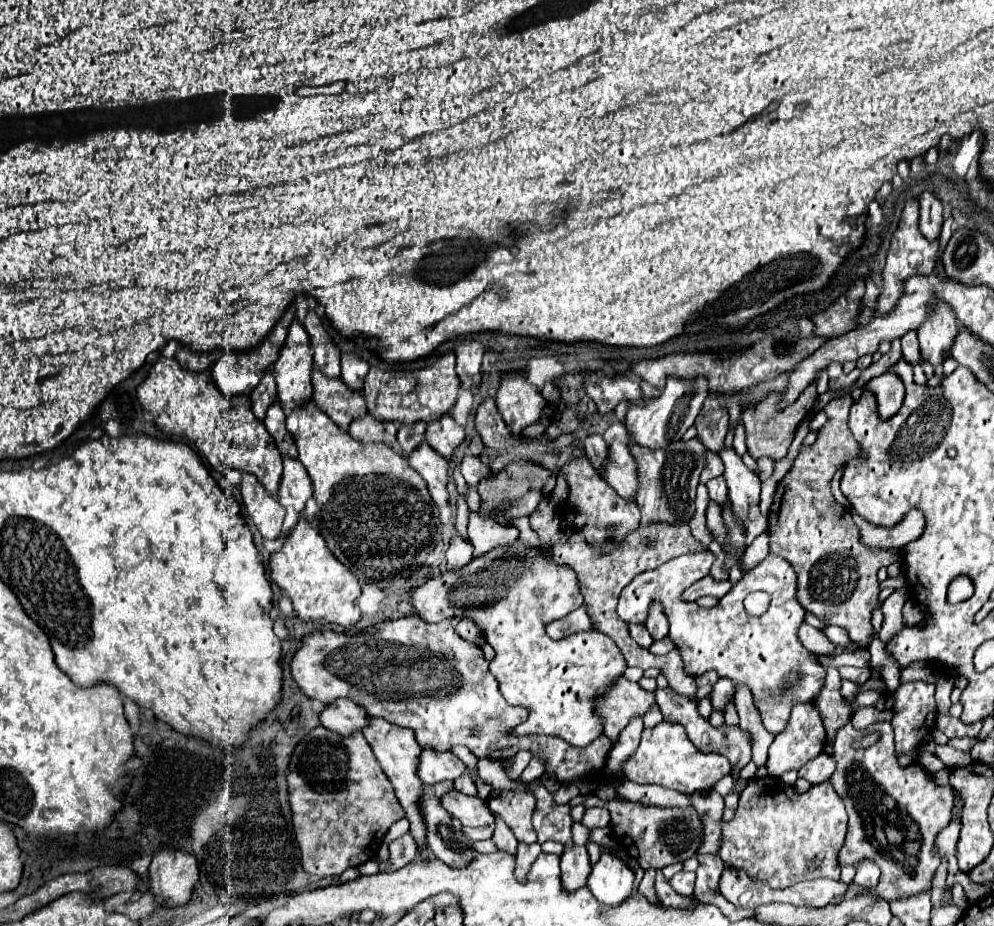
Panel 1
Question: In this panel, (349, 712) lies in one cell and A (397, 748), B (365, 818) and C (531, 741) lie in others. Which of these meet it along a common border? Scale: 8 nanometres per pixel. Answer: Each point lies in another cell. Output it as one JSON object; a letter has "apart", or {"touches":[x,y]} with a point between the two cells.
{"A":{"touches":[364,725]},"B":{"touches":[337,732]},"C":{"touches":[351,700]}}

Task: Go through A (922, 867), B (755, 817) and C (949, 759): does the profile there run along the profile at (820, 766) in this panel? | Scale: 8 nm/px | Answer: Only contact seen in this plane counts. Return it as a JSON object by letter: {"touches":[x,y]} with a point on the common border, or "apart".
{"A":{"touches":[833,760]},"B":{"touches":[820,782]},"C":"apart"}

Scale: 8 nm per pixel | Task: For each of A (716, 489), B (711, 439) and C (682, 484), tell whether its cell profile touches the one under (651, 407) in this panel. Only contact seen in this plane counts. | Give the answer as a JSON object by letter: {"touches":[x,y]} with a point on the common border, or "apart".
{"A":"apart","B":{"touches":[700,408]},"C":{"touches":[648,446]}}

